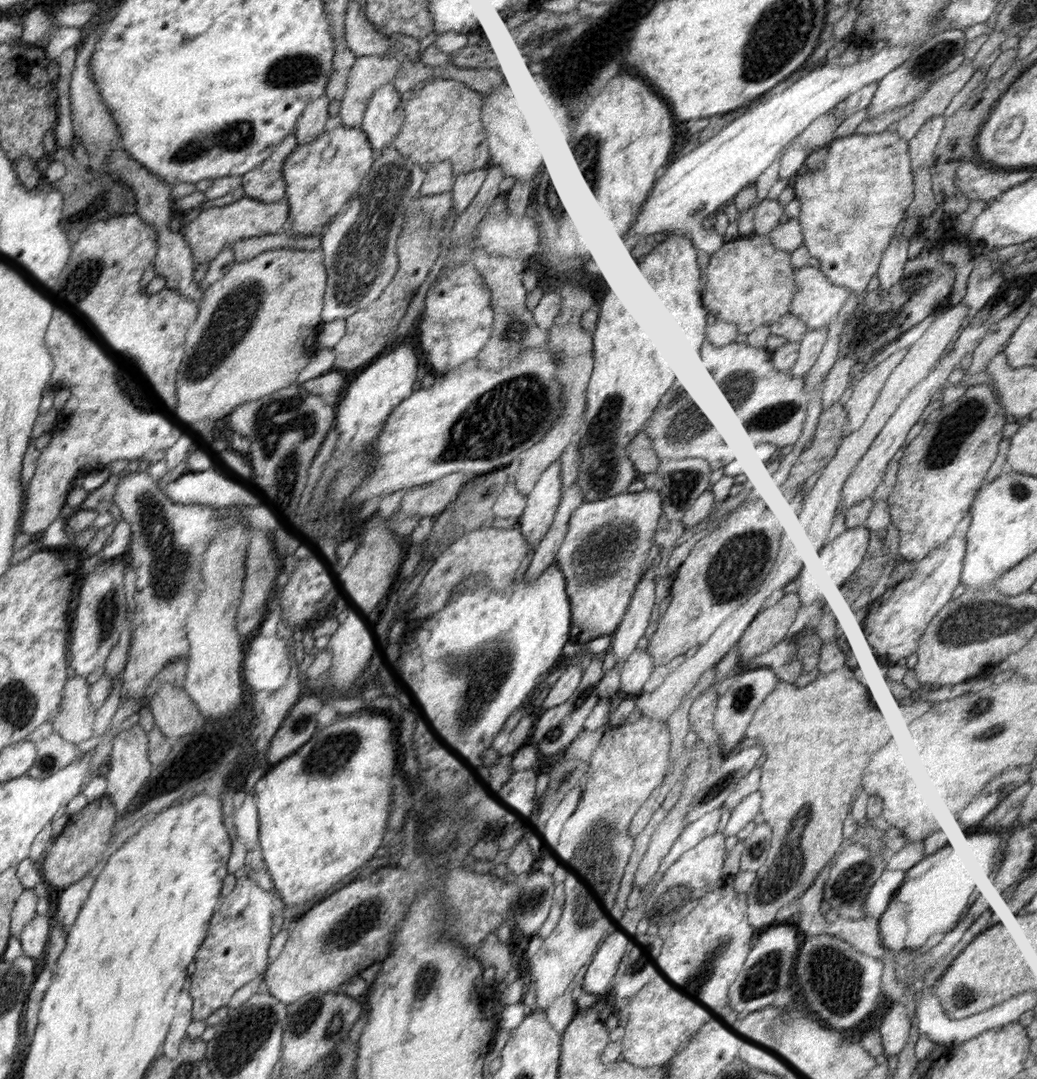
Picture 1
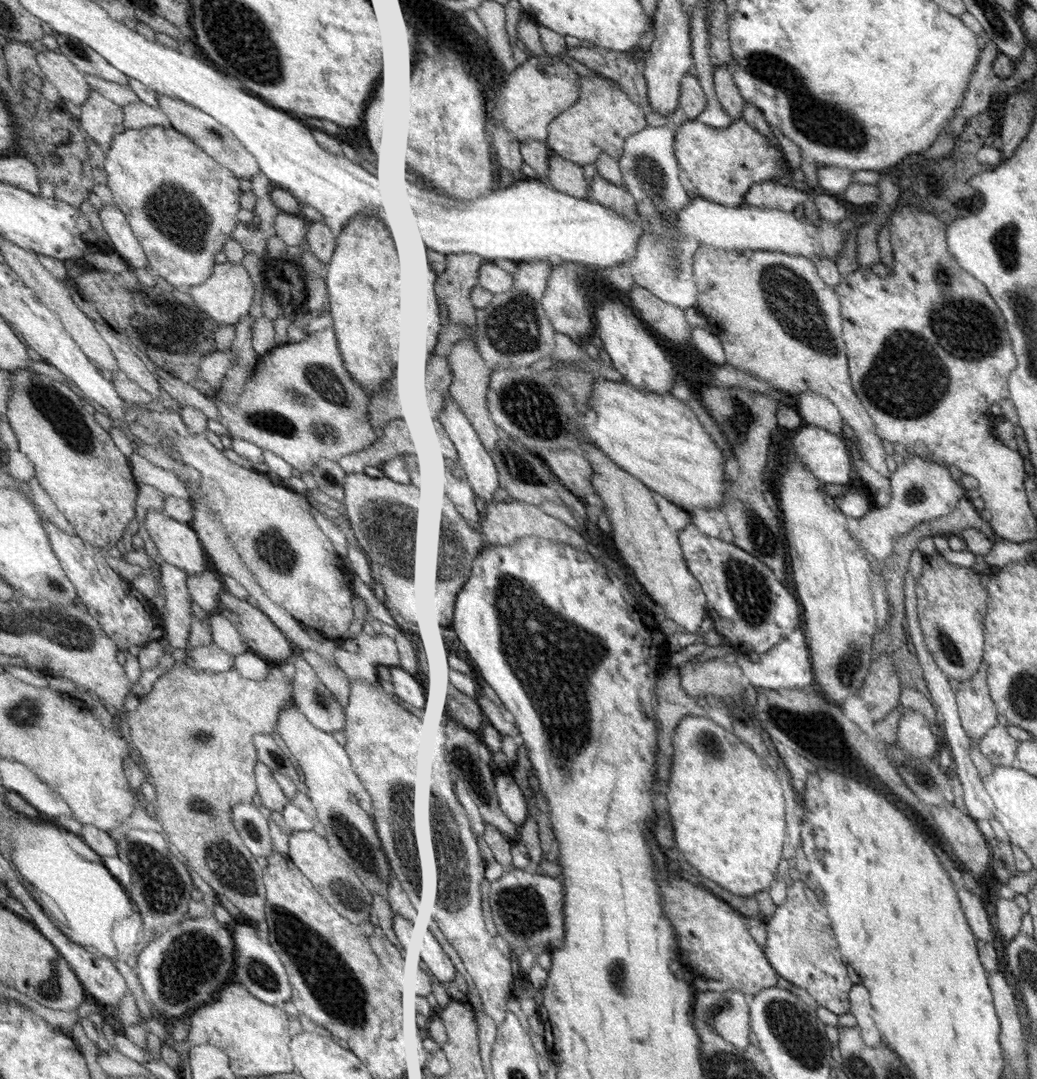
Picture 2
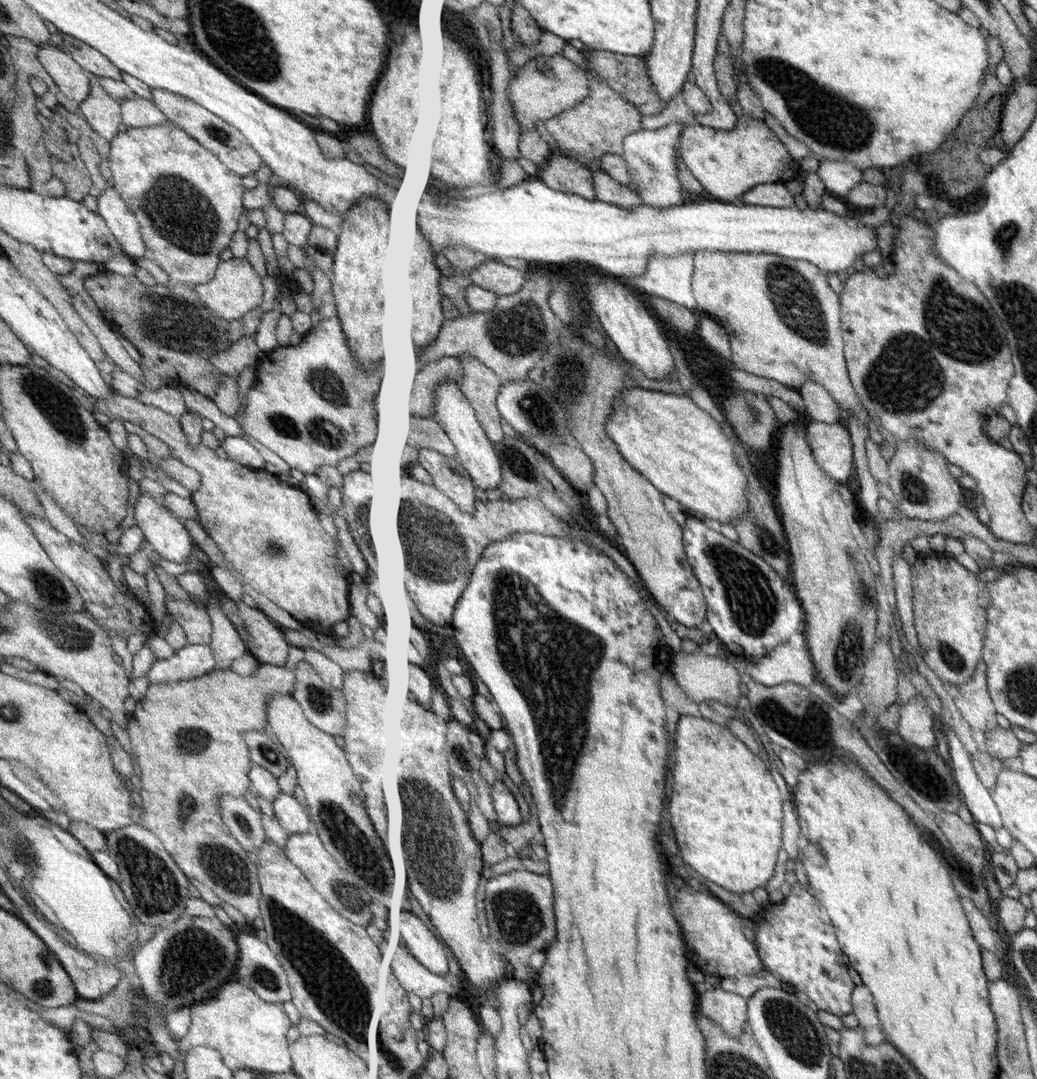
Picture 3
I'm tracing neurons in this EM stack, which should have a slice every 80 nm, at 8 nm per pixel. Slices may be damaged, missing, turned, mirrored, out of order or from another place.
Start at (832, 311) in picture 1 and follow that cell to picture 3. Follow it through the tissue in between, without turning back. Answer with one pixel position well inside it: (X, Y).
(237, 289)

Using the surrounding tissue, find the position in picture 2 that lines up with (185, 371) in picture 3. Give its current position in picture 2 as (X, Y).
(184, 372)

